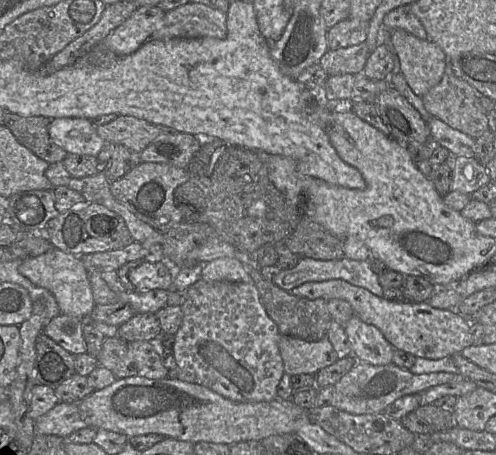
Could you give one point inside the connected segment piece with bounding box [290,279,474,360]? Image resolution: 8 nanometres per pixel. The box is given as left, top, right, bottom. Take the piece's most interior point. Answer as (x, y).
(417, 328)

